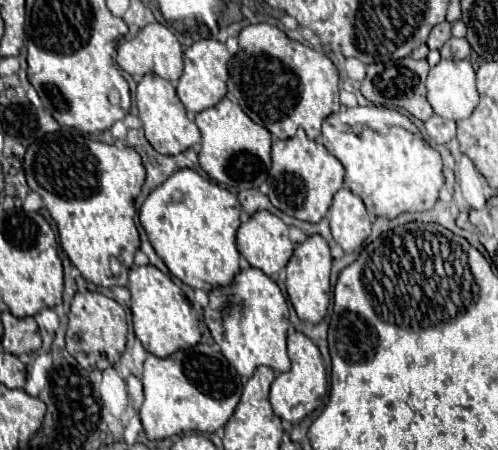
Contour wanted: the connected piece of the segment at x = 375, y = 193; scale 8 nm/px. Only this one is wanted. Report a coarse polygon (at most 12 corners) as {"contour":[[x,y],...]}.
{"contour":[[356,106],[322,144],[370,214],[434,208],[442,158],[408,116]]}

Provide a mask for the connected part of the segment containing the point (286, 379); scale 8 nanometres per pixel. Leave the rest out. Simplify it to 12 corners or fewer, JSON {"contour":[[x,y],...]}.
{"contour":[[302,332],[270,386],[272,410],[298,424],[322,404],[326,368]]}

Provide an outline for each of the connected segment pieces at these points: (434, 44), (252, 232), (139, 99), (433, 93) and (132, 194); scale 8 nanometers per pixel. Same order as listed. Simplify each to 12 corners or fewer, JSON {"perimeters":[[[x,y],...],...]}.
{"perimeters":[[[450,22],[432,28],[426,44],[440,50],[450,40]],[[258,210],[236,232],[238,252],[268,276],[294,246],[276,214]],[[144,74],[136,106],[146,140],[174,156],[200,142],[172,82]],[[468,60],[430,68],[426,98],[448,120],[468,118],[476,74]],[[52,132],[30,190],[96,286],[126,286],[146,172],[134,148]]]}

